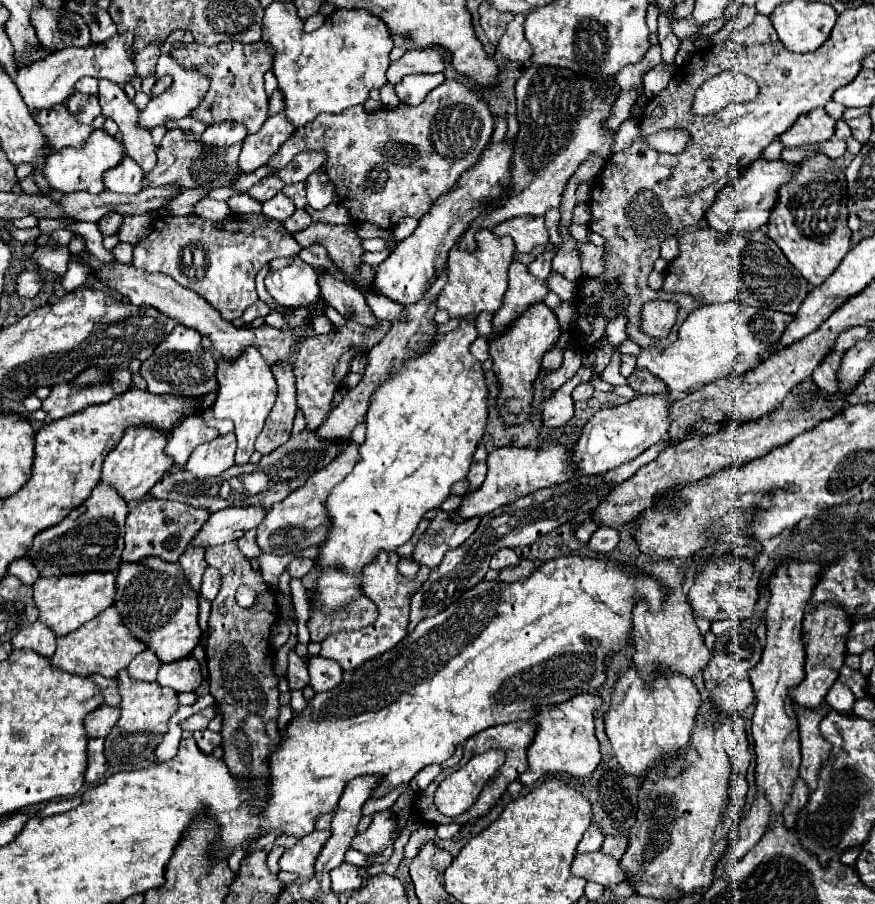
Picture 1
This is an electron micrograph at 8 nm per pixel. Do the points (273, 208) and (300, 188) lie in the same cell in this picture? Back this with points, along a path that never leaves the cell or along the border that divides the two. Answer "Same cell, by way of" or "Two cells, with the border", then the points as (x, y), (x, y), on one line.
Two cells, with the border (282, 192), (284, 192), (288, 197), (290, 197), (290, 199), (292, 199), (294, 205), (297, 208)

